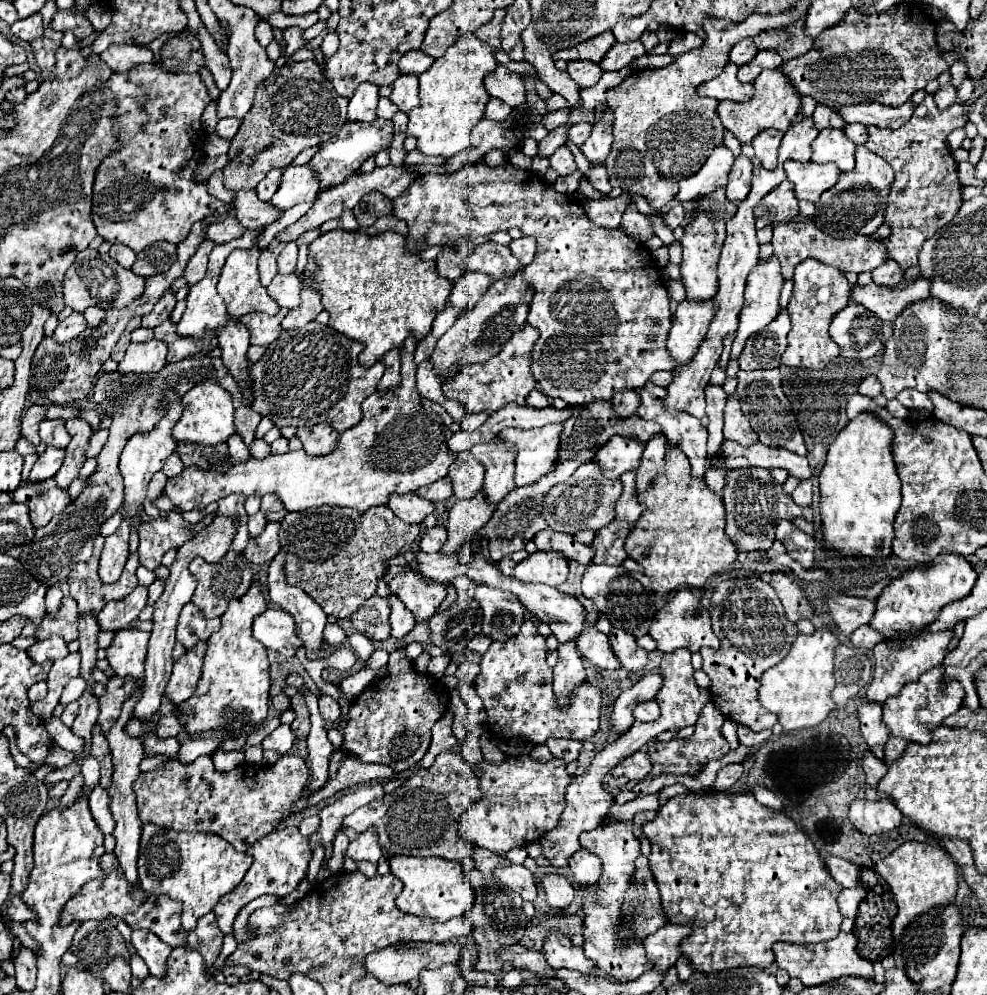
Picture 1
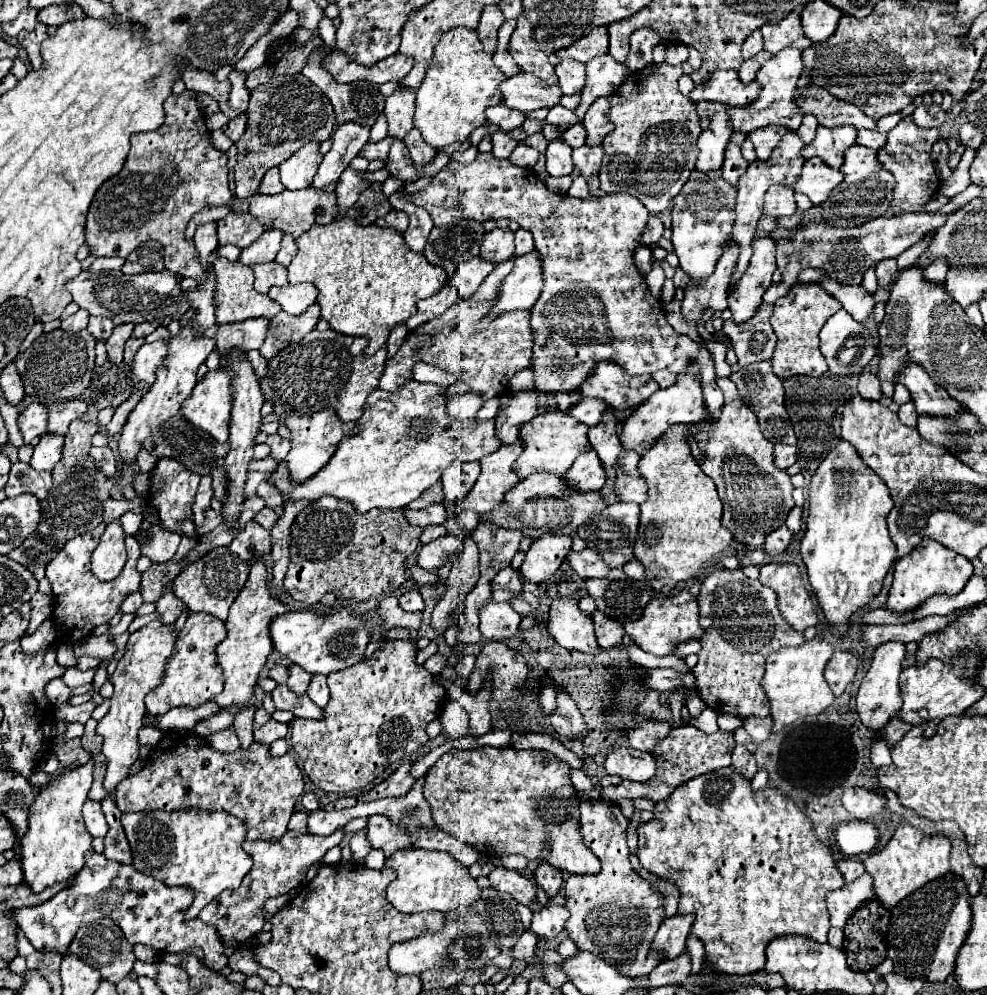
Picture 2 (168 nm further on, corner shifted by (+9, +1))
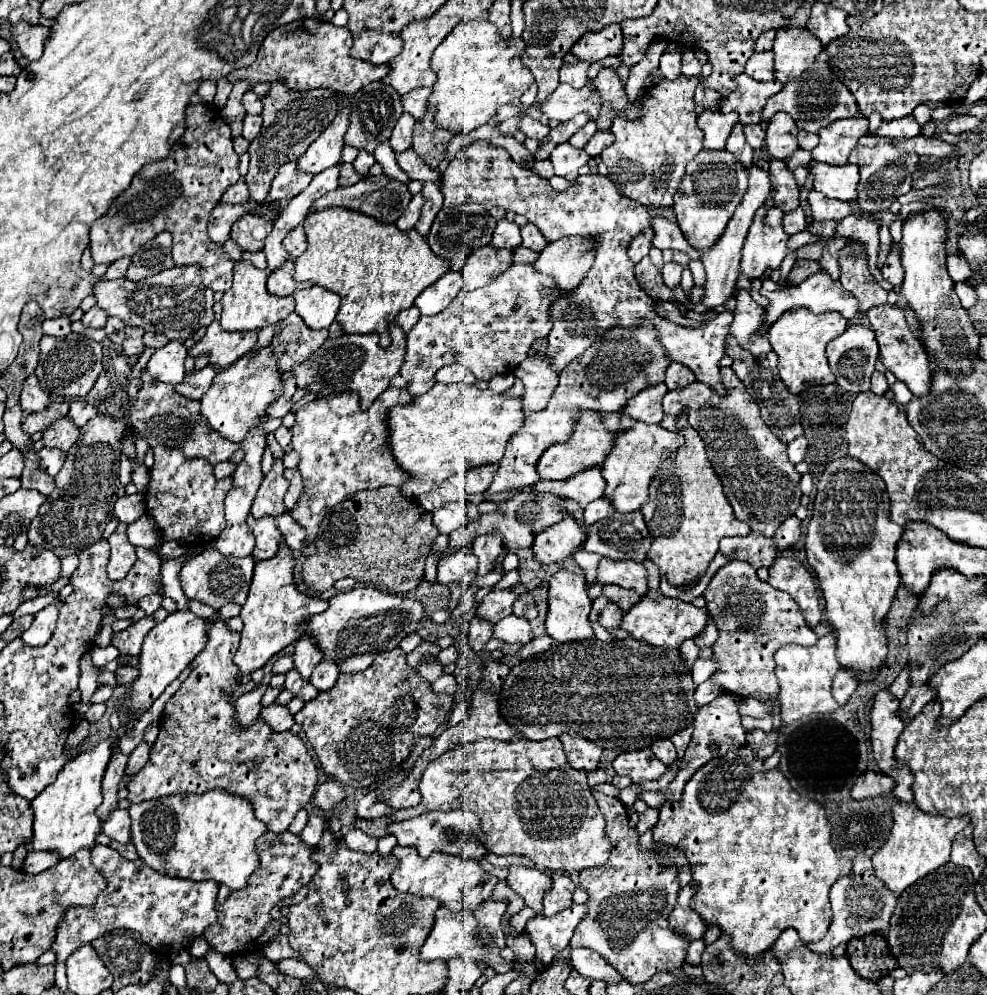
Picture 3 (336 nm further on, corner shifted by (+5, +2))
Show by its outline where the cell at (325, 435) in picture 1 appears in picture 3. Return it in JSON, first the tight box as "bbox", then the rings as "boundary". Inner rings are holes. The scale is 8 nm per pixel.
{"bbox":[289,387,413,541],"boundary":[[[389,387],[369,409],[361,409],[359,395],[355,395],[355,391],[349,391],[343,395],[327,395],[325,399],[315,399],[297,411],[297,423],[291,431],[293,449],[301,457],[297,469],[303,475],[305,487],[289,515],[305,527],[309,541],[317,537],[321,519],[337,503],[349,499],[353,493],[379,489],[385,485],[399,487],[401,483],[405,483],[405,479],[409,479],[409,475],[405,475],[405,471],[397,467],[397,461],[393,459],[393,453],[387,445],[389,407],[397,403],[413,403],[413,395]]]}

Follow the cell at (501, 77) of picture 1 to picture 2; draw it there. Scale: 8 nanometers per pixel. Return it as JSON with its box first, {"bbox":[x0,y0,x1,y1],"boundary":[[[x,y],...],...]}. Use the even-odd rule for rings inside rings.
{"bbox":[501,72,563,114],"boundary":[[[519,72],[501,82],[501,96],[503,96],[503,102],[507,104],[507,108],[515,108],[523,114],[529,114],[543,106],[551,108],[551,106],[559,104],[559,98],[563,96],[563,92],[559,88],[559,84],[547,86],[537,76]]]}

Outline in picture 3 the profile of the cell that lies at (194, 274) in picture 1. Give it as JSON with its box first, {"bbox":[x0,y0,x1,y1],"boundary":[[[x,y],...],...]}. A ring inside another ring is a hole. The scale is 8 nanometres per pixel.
{"bbox":[209,203,251,245],"boundary":[[[219,203],[209,219],[209,237],[217,243],[223,245],[229,239],[229,231],[233,223],[241,217],[251,213],[251,203]]]}

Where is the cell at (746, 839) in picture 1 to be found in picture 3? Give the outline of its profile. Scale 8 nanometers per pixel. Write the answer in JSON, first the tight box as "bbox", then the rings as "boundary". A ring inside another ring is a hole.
{"bbox":[653,745,851,955],"boundary":[[[743,745],[737,751],[729,751],[729,755],[721,755],[721,759],[711,759],[709,763],[705,763],[705,767],[697,769],[693,779],[689,779],[689,783],[685,785],[681,801],[669,801],[669,803],[665,803],[661,807],[659,821],[653,827],[653,839],[655,839],[655,843],[675,845],[675,847],[681,847],[685,851],[685,855],[689,859],[689,865],[691,865],[691,871],[693,871],[693,879],[699,885],[699,891],[693,897],[695,911],[703,917],[705,923],[709,923],[709,925],[719,923],[721,929],[733,937],[735,951],[745,953],[745,955],[757,955],[761,951],[767,951],[773,945],[773,939],[777,939],[777,935],[781,935],[781,931],[785,931],[787,927],[797,929],[803,941],[819,941],[825,935],[825,931],[829,929],[829,923],[831,923],[829,889],[839,877],[845,877],[851,871],[851,859],[845,857],[845,855],[839,855],[835,851],[833,843],[831,843],[831,825],[827,821],[825,809],[821,805],[817,805],[817,803],[813,803],[813,799],[797,793],[789,785],[785,775],[781,775],[779,769],[765,771],[763,769],[763,759],[757,759],[755,751],[749,745]]]}

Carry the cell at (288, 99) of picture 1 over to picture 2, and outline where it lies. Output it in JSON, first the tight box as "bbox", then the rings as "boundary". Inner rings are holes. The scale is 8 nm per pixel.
{"bbox":[235,76,335,198],"boundary":[[[275,76],[269,84],[259,84],[251,90],[247,108],[245,134],[235,142],[237,164],[235,172],[235,196],[249,198],[257,192],[263,174],[285,162],[307,142],[323,142],[331,138],[335,112],[329,98],[309,80],[301,82],[303,76]]]}

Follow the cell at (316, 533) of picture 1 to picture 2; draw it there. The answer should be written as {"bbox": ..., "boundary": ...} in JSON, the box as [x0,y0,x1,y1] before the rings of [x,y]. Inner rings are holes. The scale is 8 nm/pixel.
{"bbox":[285,496,421,608],"boundary":[[[323,496],[311,502],[305,510],[301,510],[297,514],[297,520],[293,522],[293,544],[289,544],[291,562],[285,576],[285,590],[293,600],[301,602],[305,608],[315,606],[327,592],[335,594],[341,606],[351,608],[357,602],[369,600],[371,596],[381,596],[405,584],[407,560],[417,552],[419,538],[421,528],[409,524],[403,516],[403,510],[373,508],[361,514],[345,500]]]}

